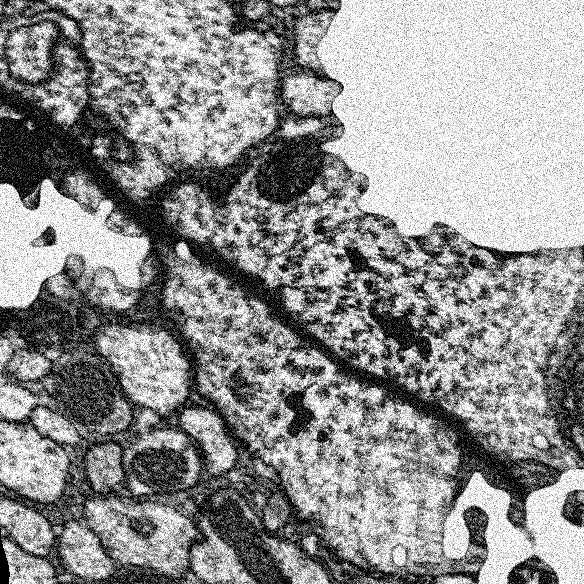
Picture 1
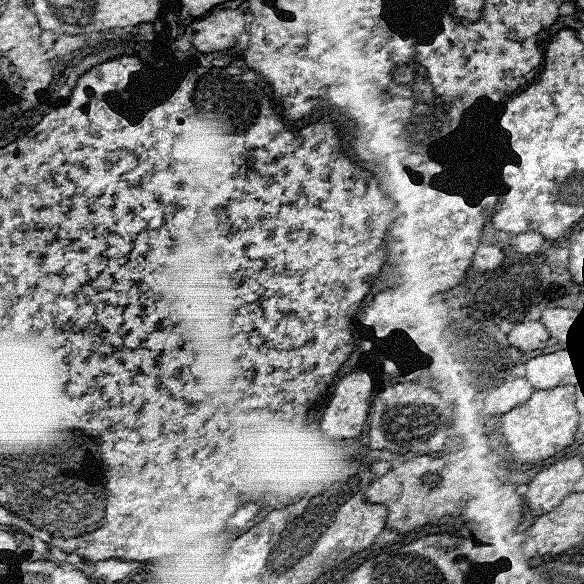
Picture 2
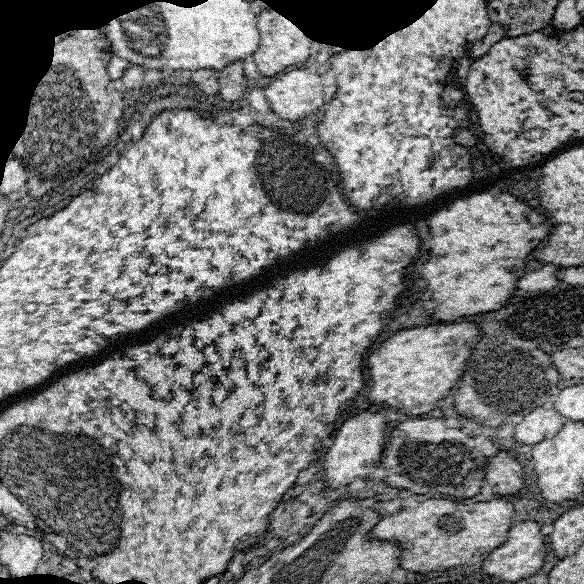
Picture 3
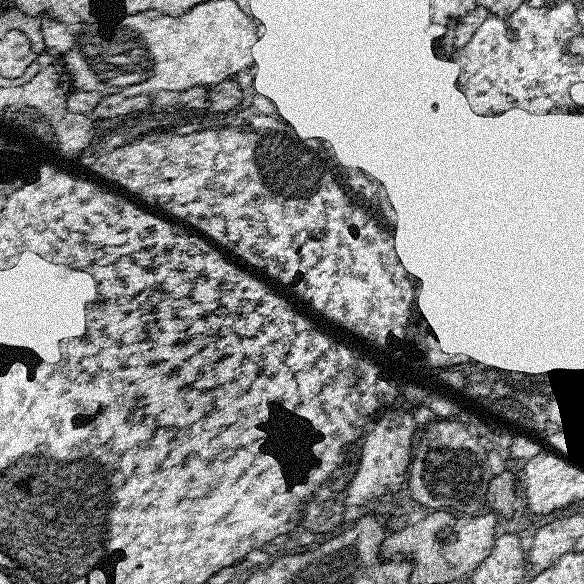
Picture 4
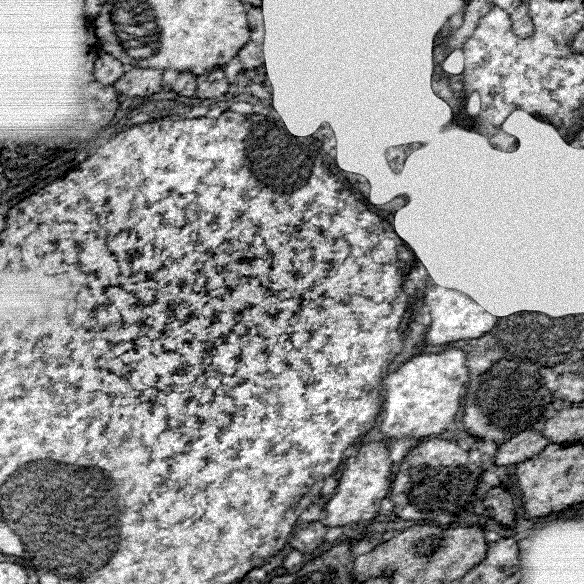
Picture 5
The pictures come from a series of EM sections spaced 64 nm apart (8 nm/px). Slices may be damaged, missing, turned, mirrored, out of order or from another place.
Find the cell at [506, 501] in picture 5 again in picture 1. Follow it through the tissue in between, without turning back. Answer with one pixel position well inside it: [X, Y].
[104, 463]

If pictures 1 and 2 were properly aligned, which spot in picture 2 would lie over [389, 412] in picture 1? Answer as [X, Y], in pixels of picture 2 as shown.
[169, 406]

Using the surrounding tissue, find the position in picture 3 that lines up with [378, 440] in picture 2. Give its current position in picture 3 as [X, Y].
[397, 473]

